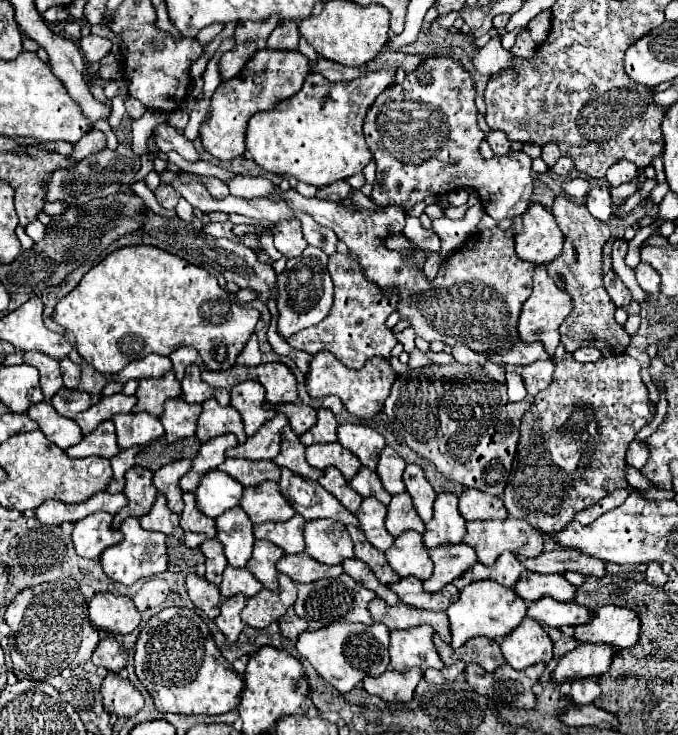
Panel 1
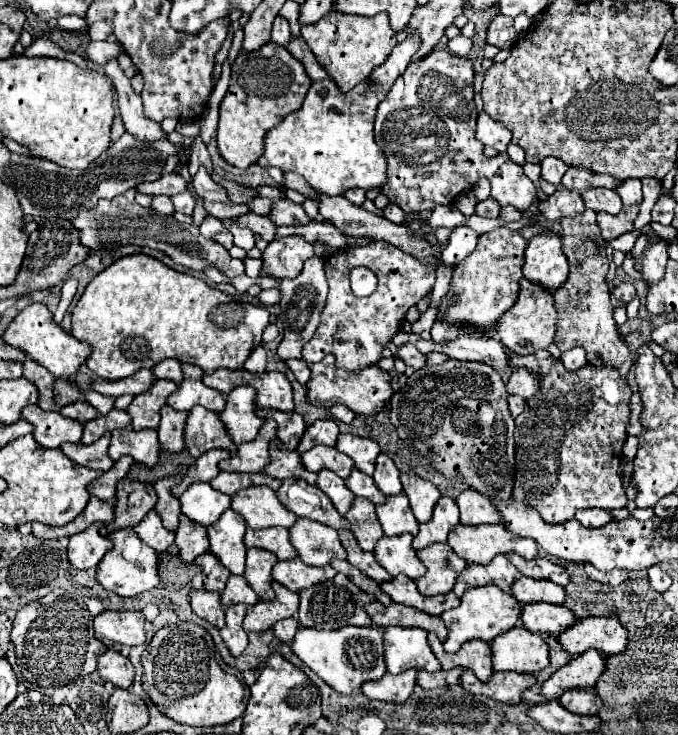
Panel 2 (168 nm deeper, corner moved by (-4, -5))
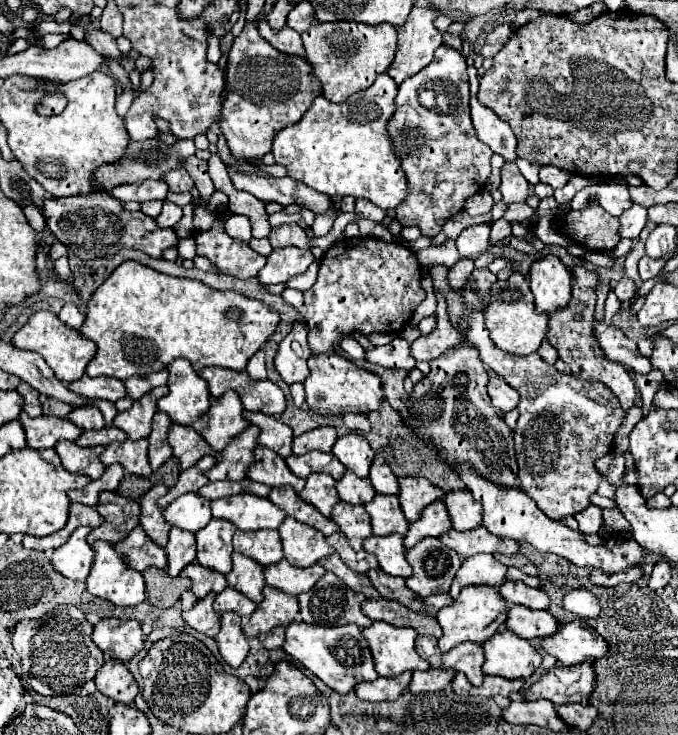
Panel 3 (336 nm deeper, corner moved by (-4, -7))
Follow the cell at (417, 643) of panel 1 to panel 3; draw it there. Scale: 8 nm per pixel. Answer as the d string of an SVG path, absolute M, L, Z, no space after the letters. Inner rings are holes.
M374 622L362 632L370 642L374 666L380 676L392 678L406 670L430 670L430 664L416 652L416 630L398 626L394 628L386 622Z

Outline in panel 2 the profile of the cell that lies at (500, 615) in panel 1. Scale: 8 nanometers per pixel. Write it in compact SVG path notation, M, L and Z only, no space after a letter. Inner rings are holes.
M478 586L478 588L468 588L464 596L460 598L462 604L454 610L448 610L442 614L442 620L448 628L448 640L444 642L446 652L458 652L458 648L468 642L468 640L484 640L492 642L498 634L508 632L510 628L516 626L518 616L520 616L520 604L514 600L512 594L506 594L498 586Z

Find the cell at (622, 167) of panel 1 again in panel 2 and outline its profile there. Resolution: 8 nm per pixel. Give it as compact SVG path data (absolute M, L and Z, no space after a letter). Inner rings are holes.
M624 180L622 186L616 190L624 202L624 206L634 206L642 202L642 190L640 190L640 180Z

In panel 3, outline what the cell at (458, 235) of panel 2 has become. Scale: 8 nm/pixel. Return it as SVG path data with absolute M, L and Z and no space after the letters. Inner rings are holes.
M476 224L466 228L458 238L456 238L456 246L462 258L476 258L482 252L488 250L490 242L488 242L488 234L490 234L490 226L488 224Z

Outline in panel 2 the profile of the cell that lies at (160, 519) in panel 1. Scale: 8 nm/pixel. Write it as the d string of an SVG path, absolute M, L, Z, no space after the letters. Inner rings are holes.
M154 510L148 512L138 526L134 526L134 532L144 544L154 548L158 554L174 552L174 532L168 532L162 526L162 520Z

